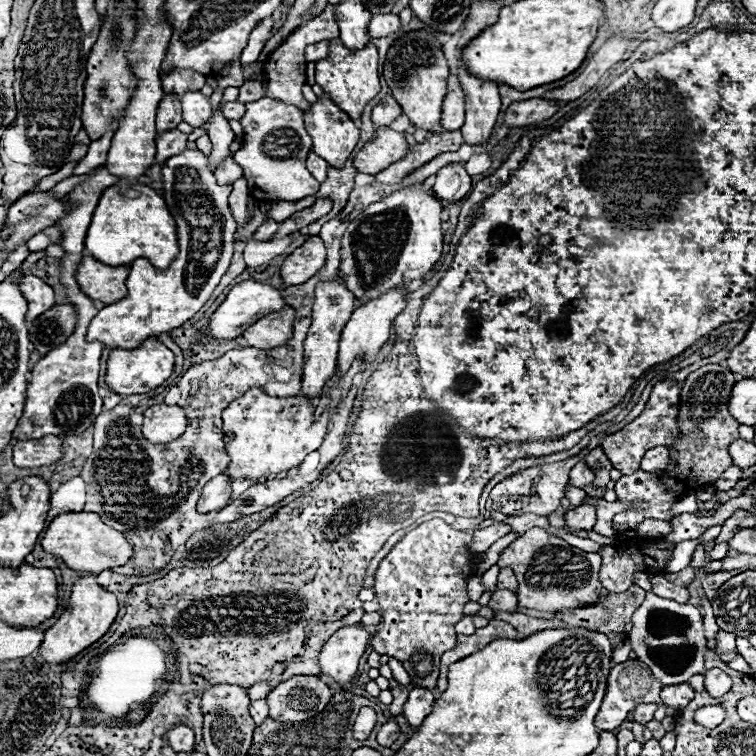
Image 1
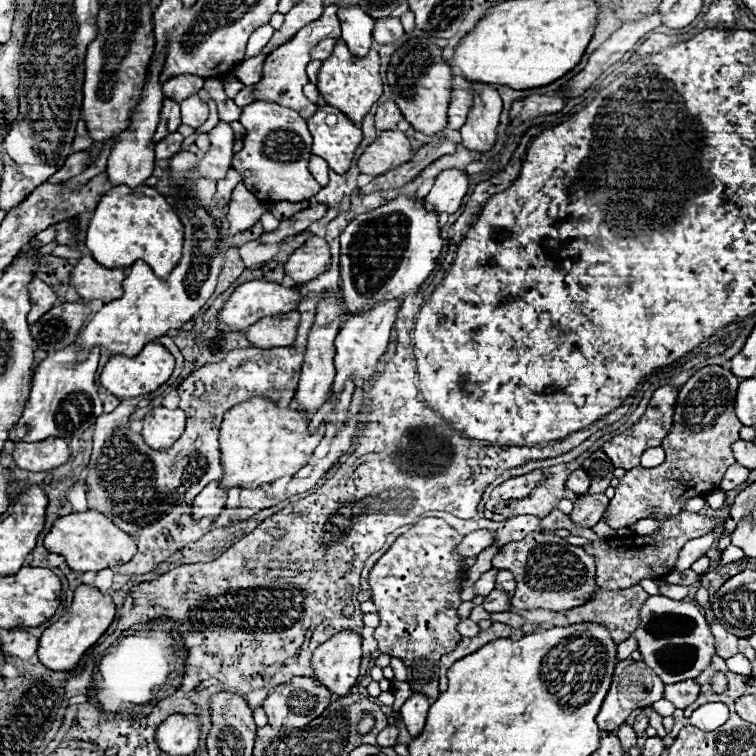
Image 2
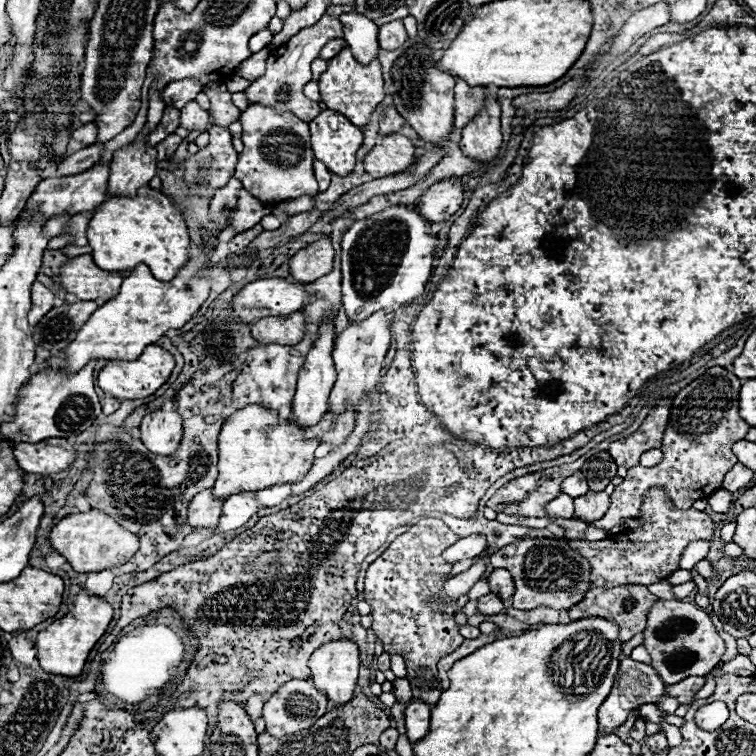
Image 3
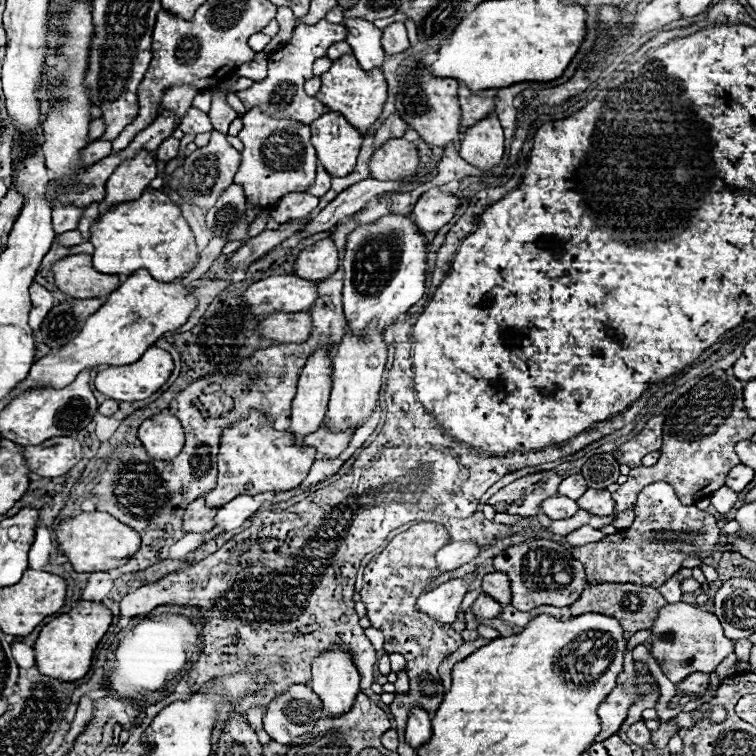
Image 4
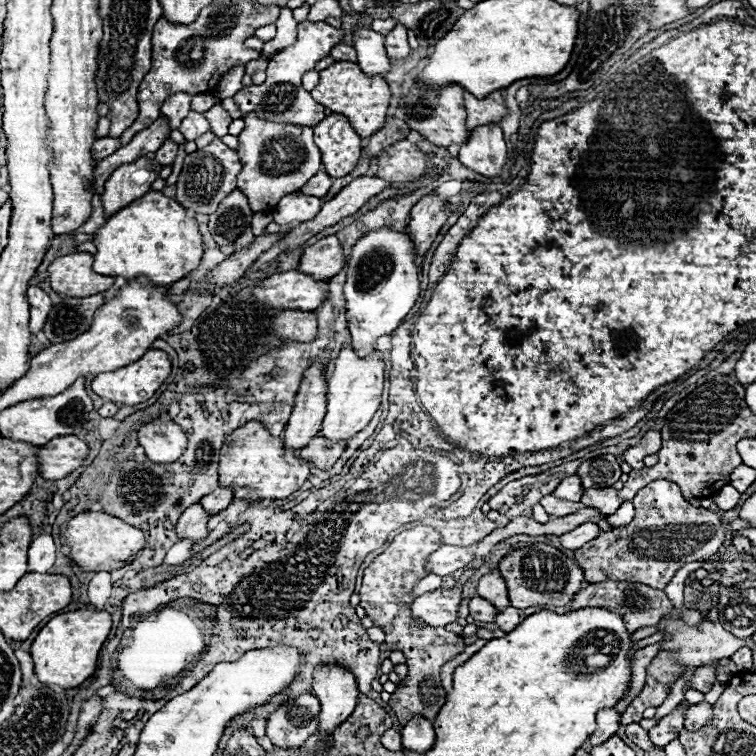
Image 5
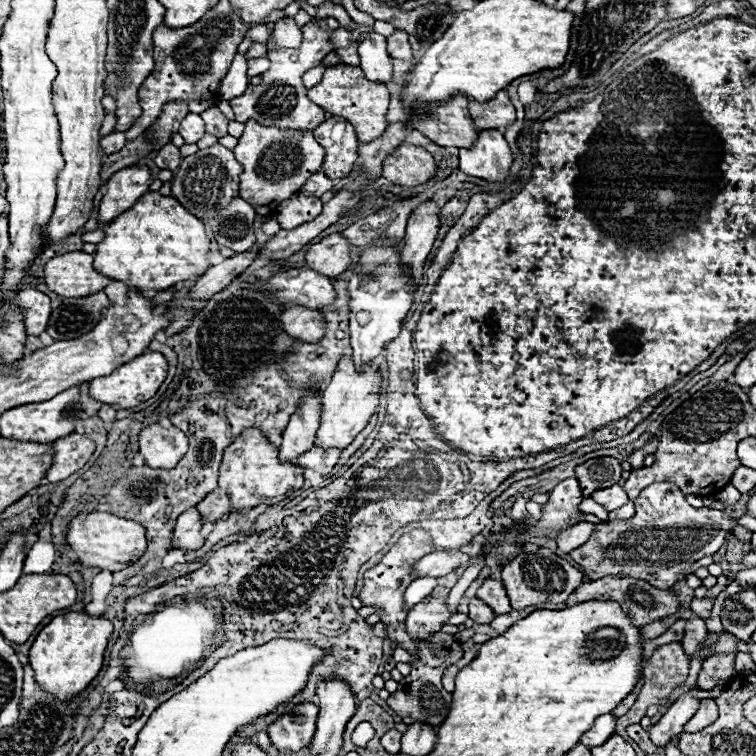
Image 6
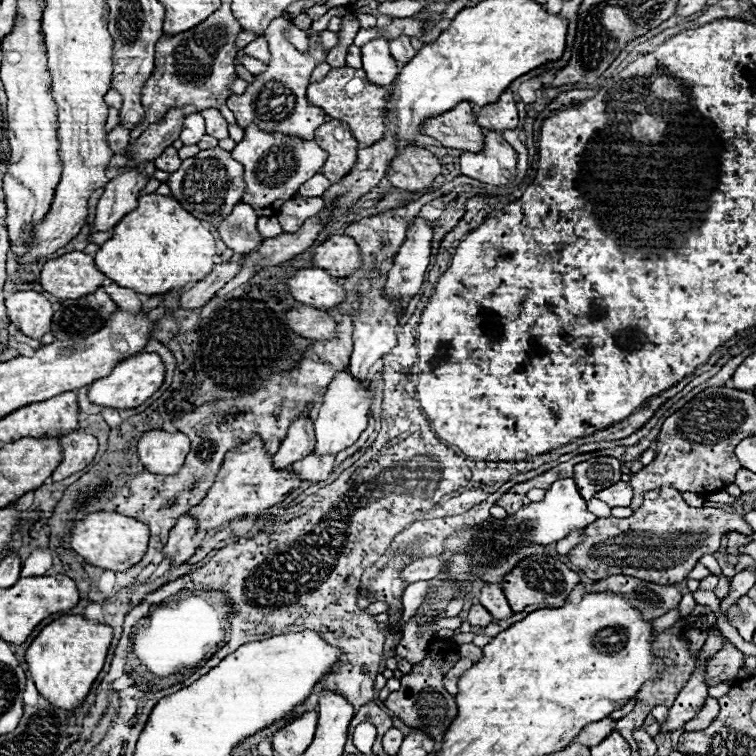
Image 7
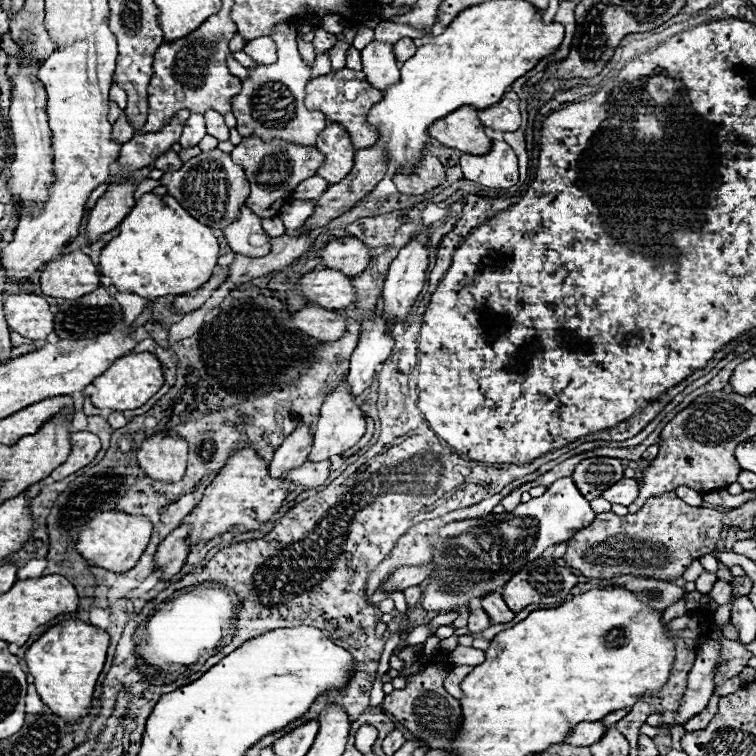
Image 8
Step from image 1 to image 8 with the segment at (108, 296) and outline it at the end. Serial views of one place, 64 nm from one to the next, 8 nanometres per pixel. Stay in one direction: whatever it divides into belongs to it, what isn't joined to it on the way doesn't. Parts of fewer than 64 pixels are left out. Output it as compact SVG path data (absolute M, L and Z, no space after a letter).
M82 250L48 262L40 274L42 292L58 300L86 296L88 292L96 290L98 284L100 274Z

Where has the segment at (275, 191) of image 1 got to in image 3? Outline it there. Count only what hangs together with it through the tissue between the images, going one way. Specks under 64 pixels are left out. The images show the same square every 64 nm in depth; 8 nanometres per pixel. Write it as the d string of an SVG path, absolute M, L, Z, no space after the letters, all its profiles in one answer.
M250 104L242 114L244 150L238 154L236 178L254 198L266 204L276 204L296 196L316 196L318 184L312 172L314 152L310 148L308 124L290 112L278 114L268 106Z

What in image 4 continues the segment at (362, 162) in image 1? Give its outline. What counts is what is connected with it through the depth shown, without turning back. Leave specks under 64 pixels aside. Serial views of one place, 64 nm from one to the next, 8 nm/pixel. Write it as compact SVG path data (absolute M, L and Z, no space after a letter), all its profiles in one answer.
M392 138L370 158L370 172L378 180L404 180L420 170L420 158L414 142Z

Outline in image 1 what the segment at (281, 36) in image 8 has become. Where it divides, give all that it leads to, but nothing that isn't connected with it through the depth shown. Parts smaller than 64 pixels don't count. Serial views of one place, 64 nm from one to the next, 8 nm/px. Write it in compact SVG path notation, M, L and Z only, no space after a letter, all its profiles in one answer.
M326 6L322 14L318 14L316 18L304 22L302 26L298 26L288 38L284 44L280 44L266 60L264 64L264 74L266 74L266 96L268 98L276 98L276 100L282 100L286 104L292 104L296 108L300 108L302 112L308 112L308 108L312 106L308 100L304 100L302 96L302 86L306 84L306 56L304 56L304 50L306 46L310 44L316 44L320 40L334 40L338 38L340 32L338 32L338 24L334 20L334 6Z

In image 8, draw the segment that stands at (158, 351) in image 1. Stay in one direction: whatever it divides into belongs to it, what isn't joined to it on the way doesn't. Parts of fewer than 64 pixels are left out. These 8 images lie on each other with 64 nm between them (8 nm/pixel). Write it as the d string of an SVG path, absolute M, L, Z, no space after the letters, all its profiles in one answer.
M142 352L142 354L128 354L128 356L118 358L92 384L96 386L96 392L90 396L90 400L96 408L124 412L124 410L134 410L134 408L140 408L142 404L146 404L160 390L160 386L164 384L164 378L162 378L158 358L150 352Z

